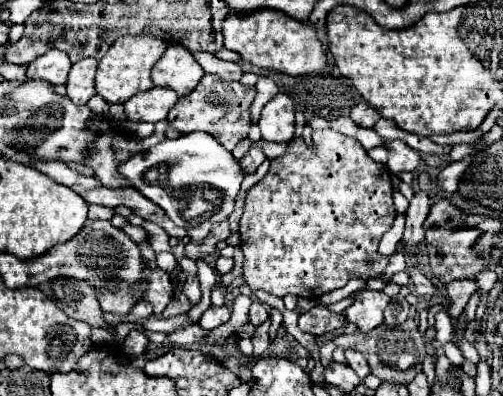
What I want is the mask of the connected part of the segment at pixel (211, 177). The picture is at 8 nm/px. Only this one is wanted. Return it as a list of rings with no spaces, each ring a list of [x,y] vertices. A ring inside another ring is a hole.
[[[193,132],[193,134],[185,134],[179,136],[175,140],[163,140],[143,152],[137,152],[135,156],[131,156],[129,160],[125,160],[123,164],[117,166],[117,172],[129,180],[129,184],[139,190],[145,198],[149,198],[151,202],[155,202],[157,206],[161,206],[165,210],[165,214],[177,224],[177,226],[185,226],[187,220],[183,220],[183,212],[187,210],[187,196],[189,196],[189,188],[193,186],[209,186],[217,192],[221,192],[221,204],[217,206],[217,210],[211,216],[211,222],[221,222],[225,220],[231,212],[233,212],[233,204],[235,204],[235,196],[239,192],[239,186],[243,182],[243,174],[239,170],[239,162],[233,158],[231,152],[227,152],[221,144],[217,144],[215,138],[211,138],[205,132]],[[161,166],[165,166],[165,172],[159,174],[159,178],[153,184],[147,184],[145,172],[155,168],[159,170]]]

